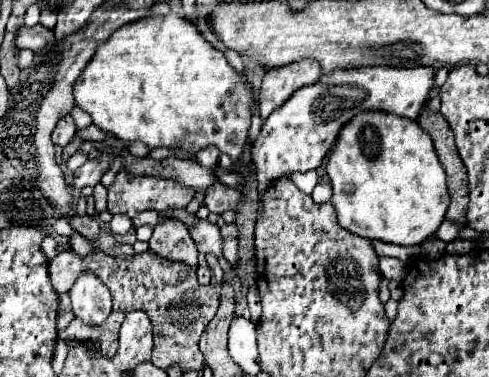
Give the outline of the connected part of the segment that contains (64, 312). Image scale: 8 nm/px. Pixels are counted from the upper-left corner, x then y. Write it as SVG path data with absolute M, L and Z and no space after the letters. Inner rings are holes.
M60 294L60 308L58 308L58 330L68 328L68 324L72 322L74 312L70 308L70 298L66 294Z

